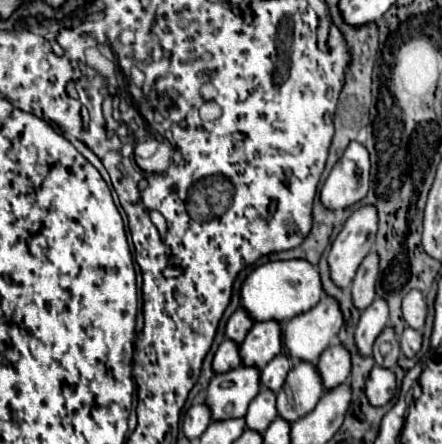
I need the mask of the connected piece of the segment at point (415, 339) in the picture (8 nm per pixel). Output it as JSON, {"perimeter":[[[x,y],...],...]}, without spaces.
{"perimeter":[[[407,327],[399,339],[401,343],[401,351],[405,353],[405,357],[415,357],[415,353],[421,349],[421,333]]]}

